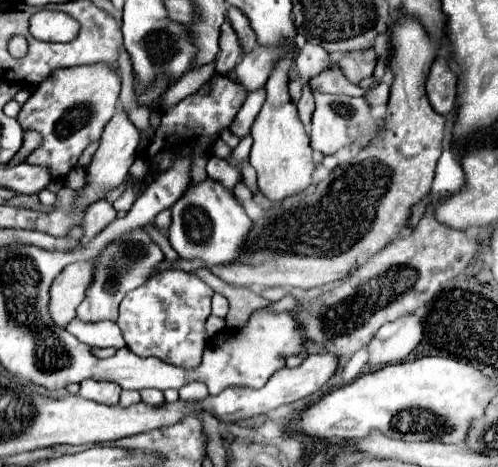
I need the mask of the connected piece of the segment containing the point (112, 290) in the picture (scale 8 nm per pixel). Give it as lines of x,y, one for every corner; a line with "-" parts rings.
134,229
130,233
126,233
126,241
118,239
108,243
100,255
96,257
96,265
94,265
94,277
90,287
86,289
86,297
78,307
78,319
82,321
102,321
102,319
110,319
116,321
118,317
118,305
122,301
122,297
144,285
156,271
156,267
162,263
164,255
158,247
158,243
152,241
152,237
146,233
146,229

